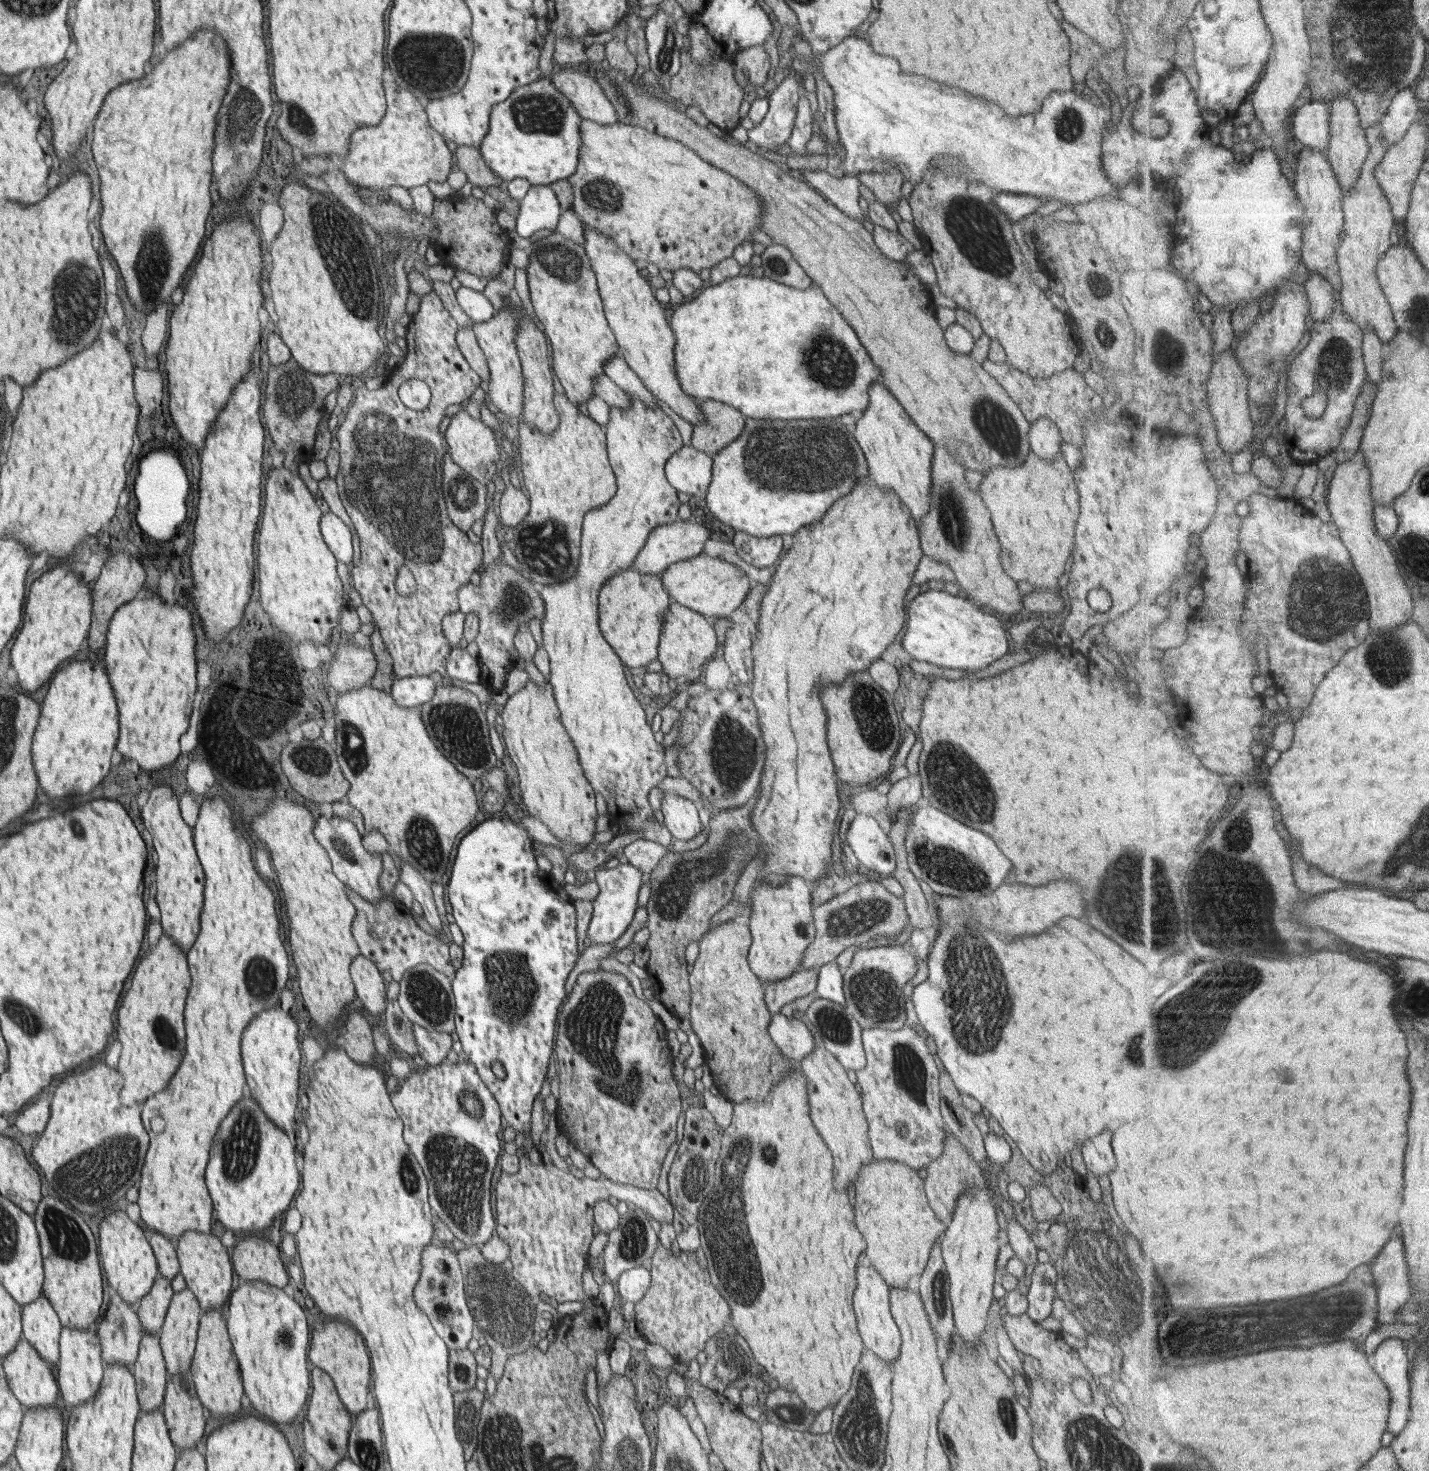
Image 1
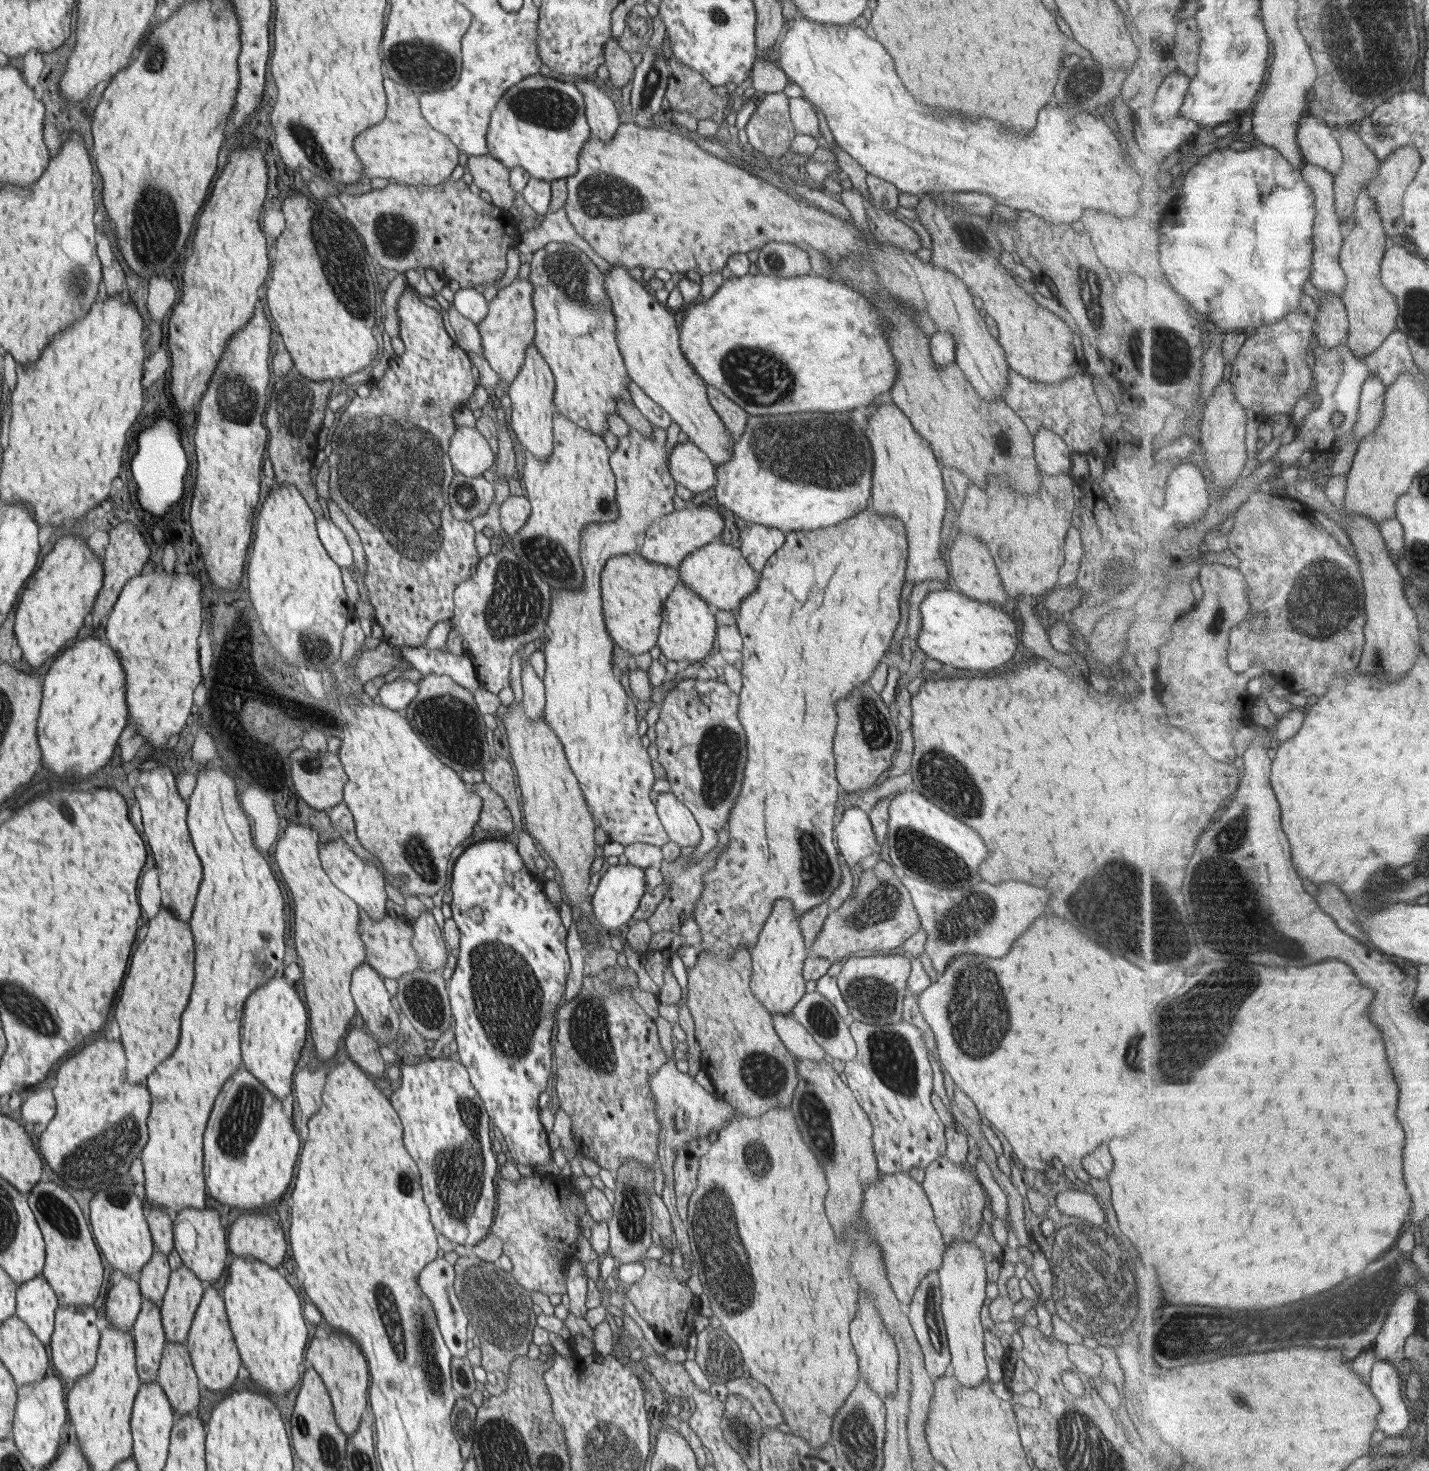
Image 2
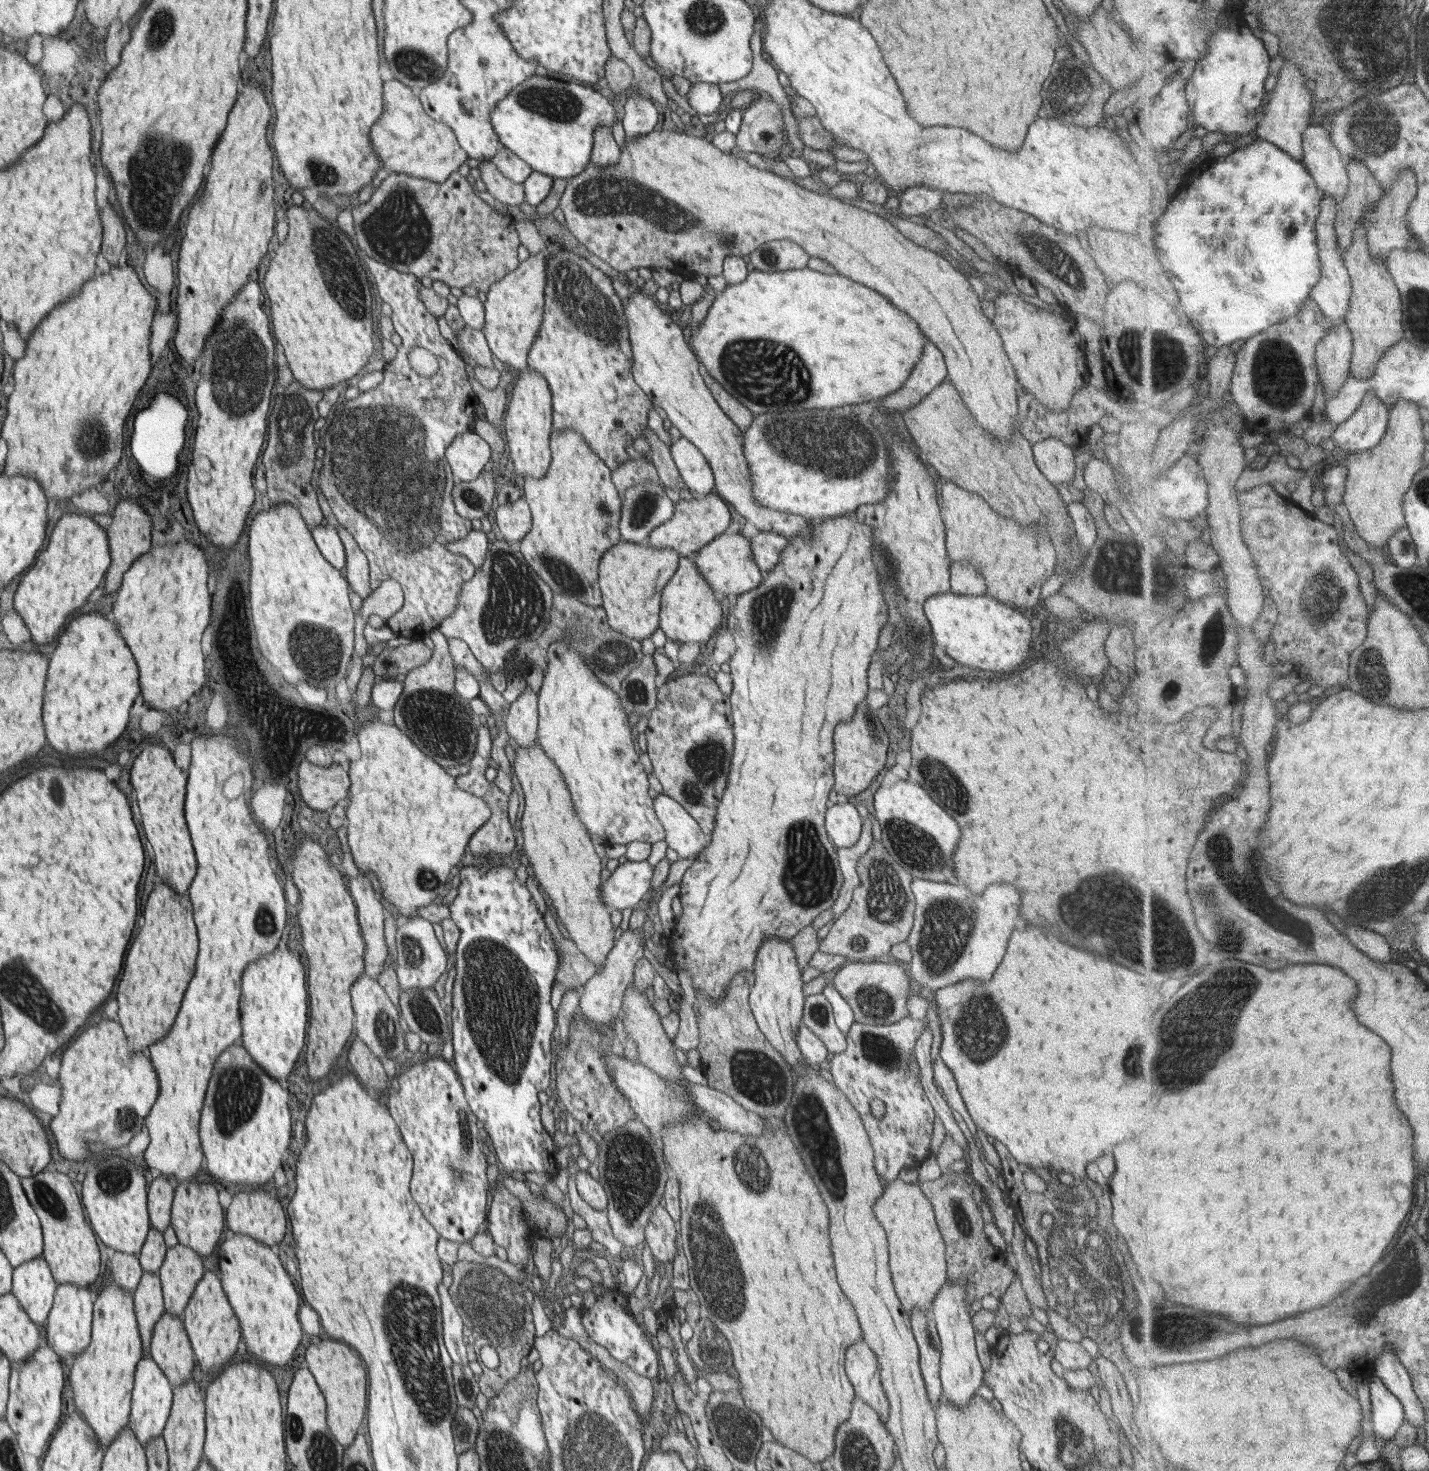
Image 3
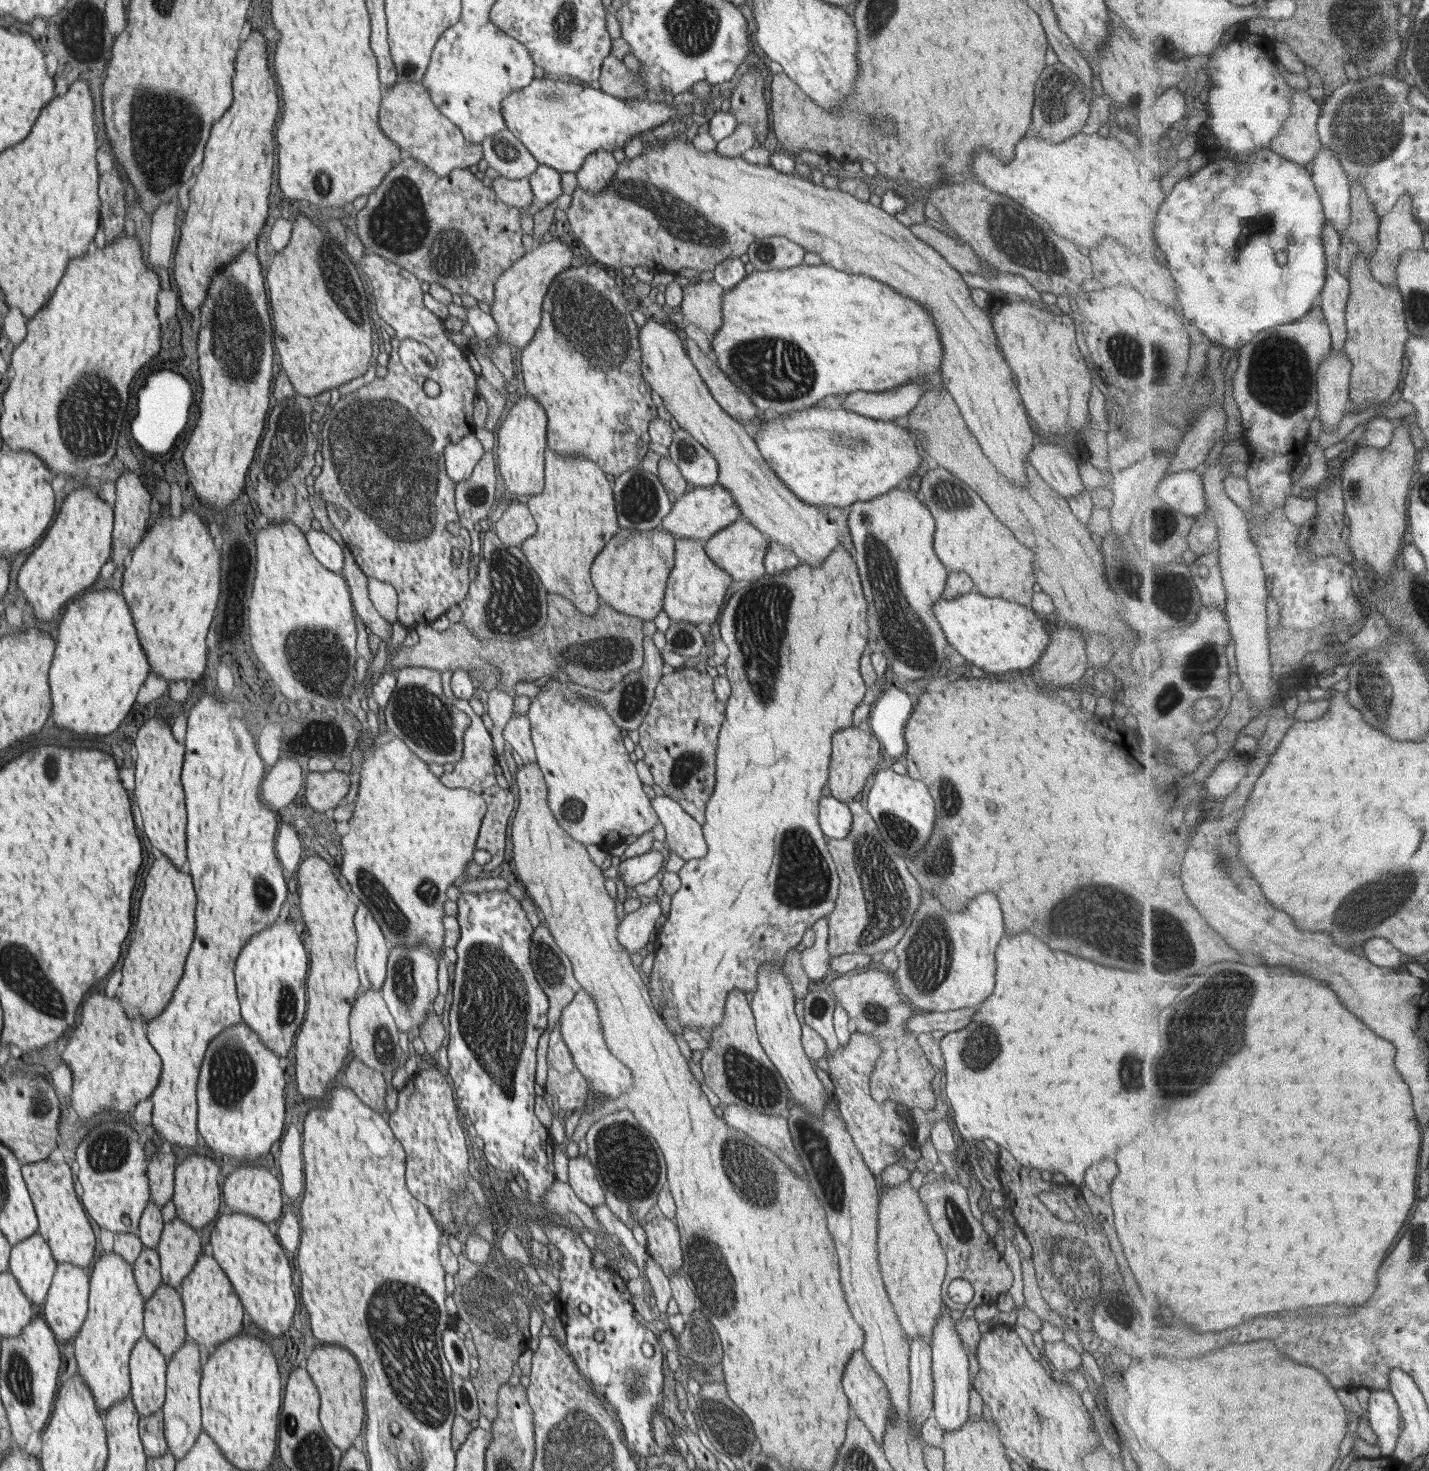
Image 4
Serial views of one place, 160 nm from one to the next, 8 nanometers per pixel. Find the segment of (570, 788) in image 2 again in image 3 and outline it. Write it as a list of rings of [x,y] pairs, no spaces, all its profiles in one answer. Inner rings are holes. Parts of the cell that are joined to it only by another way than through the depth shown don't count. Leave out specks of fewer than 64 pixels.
[[[534,743],[531,747],[518,747],[515,750],[514,776],[520,782],[522,792],[526,794],[524,814],[520,822],[520,833],[524,837],[523,860],[529,868],[530,876],[533,876],[539,888],[547,900],[552,902],[560,929],[572,939],[581,953],[597,966],[597,972],[603,969],[607,954],[615,945],[614,927],[610,921],[610,912],[603,900],[601,900],[602,859],[596,854],[596,850],[590,841],[590,835],[585,829],[584,823],[573,809],[573,800],[569,792],[569,786],[565,784],[560,769],[556,763],[545,754],[544,749]]]

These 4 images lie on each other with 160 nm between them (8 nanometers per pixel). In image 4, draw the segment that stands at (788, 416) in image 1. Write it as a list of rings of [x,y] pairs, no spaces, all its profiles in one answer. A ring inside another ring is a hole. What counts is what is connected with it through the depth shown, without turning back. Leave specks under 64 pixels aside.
[[[823,263],[820,266],[800,264],[792,268],[770,269],[766,271],[752,271],[747,274],[734,288],[724,290],[721,298],[722,326],[711,338],[711,355],[716,358],[718,367],[722,372],[759,408],[760,413],[787,414],[793,411],[801,411],[808,407],[814,407],[826,396],[832,394],[850,394],[856,390],[864,392],[881,393],[886,388],[891,389],[904,383],[920,381],[925,390],[930,389],[930,378],[936,378],[941,374],[943,361],[943,348],[934,319],[927,310],[915,300],[896,292],[891,286],[870,278],[865,274],[846,274],[842,270],[836,270],[833,266]]]

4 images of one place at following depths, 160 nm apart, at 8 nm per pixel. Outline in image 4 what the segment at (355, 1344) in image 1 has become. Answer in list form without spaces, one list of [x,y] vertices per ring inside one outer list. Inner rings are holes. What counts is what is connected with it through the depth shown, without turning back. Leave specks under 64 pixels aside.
[[[324,1346],[316,1348],[310,1357],[307,1359],[307,1366],[309,1375],[317,1386],[321,1405],[319,1408],[319,1419],[325,1433],[329,1439],[342,1451],[346,1452],[356,1440],[356,1436],[363,1433],[364,1416],[365,1413],[365,1400],[363,1398],[363,1372],[361,1366],[358,1364],[356,1357],[349,1351],[340,1348],[340,1346]]]

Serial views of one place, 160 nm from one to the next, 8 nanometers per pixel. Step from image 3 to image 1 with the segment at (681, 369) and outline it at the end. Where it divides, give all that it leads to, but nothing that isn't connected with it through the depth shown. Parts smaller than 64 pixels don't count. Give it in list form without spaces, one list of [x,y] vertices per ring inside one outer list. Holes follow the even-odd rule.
[[[584,230],[584,250],[591,262],[592,270],[597,278],[599,293],[603,302],[603,309],[607,323],[615,334],[617,345],[619,346],[620,354],[625,359],[625,362],[636,372],[637,377],[643,382],[643,385],[662,402],[666,402],[678,416],[684,418],[693,424],[699,425],[703,423],[703,412],[699,409],[698,401],[686,394],[680,386],[676,374],[676,363],[674,363],[674,345],[676,342],[675,334],[671,326],[666,321],[664,315],[665,306],[658,302],[655,297],[655,286],[652,286],[646,278],[644,278],[632,257],[629,257],[616,241],[609,239],[604,234],[598,234],[594,230]]]

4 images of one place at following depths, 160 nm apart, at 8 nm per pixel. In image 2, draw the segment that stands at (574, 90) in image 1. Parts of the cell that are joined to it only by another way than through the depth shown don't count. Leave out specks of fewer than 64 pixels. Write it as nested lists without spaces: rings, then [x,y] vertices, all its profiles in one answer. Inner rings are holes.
[[[592,80],[576,82],[575,86],[584,97],[590,134],[602,139],[602,142],[610,142],[621,124],[618,103],[604,90],[600,90]]]

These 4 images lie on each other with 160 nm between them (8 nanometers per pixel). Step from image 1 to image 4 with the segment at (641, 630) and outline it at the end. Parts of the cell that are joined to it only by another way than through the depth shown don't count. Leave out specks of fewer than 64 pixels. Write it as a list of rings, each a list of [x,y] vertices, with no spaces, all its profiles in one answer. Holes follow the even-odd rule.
[[[661,524],[652,530],[617,532],[591,565],[591,580],[601,604],[606,603],[618,613],[630,614],[643,621],[654,620],[663,610],[667,581],[675,566],[676,541],[673,534],[661,528]]]

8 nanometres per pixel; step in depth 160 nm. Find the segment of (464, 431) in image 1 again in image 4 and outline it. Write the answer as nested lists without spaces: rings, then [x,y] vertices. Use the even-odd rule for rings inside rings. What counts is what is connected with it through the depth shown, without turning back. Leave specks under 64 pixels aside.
[[[474,432],[456,443],[447,444],[443,452],[447,475],[456,484],[470,478],[474,467],[484,453],[482,443]]]

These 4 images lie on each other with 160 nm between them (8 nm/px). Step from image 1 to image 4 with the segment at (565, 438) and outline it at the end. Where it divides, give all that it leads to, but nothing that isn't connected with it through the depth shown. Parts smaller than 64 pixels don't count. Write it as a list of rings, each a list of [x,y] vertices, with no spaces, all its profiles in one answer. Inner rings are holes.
[[[552,449],[545,452],[545,485],[540,494],[530,495],[527,507],[537,524],[537,531],[521,544],[521,551],[537,573],[537,579],[548,593],[567,598],[576,610],[588,616],[601,605],[598,591],[591,580],[591,565],[604,545],[621,530],[618,524],[612,484],[606,473],[593,460],[583,457],[562,457]]]

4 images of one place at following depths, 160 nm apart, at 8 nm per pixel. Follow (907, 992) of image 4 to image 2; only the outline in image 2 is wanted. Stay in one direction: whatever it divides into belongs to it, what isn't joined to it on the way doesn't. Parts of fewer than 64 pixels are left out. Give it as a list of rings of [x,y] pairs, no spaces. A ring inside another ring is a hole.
[[[900,875],[900,881],[909,890],[921,926],[927,934],[924,952],[932,959],[937,976],[944,972],[955,956],[963,955],[962,952],[990,958],[1006,956],[1012,942],[1020,938],[1040,914],[1044,914],[1044,908],[1050,902],[1048,890],[1028,886],[1024,882],[1004,882],[998,886],[984,884],[972,886],[972,890],[942,890],[942,886],[936,888],[938,885],[906,875]]]

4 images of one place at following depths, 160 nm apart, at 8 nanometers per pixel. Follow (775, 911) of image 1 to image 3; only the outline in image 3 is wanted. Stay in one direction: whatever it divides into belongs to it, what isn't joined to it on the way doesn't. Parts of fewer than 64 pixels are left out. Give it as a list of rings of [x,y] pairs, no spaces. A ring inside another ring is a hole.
[[[766,937],[757,950],[755,965],[752,970],[755,976],[754,986],[749,992],[749,1005],[757,1025],[764,1033],[772,1048],[782,1054],[782,1058],[791,1069],[802,1065],[802,1052],[796,1043],[796,1034],[803,1020],[805,996],[802,987],[801,968],[792,943],[780,937]]]

